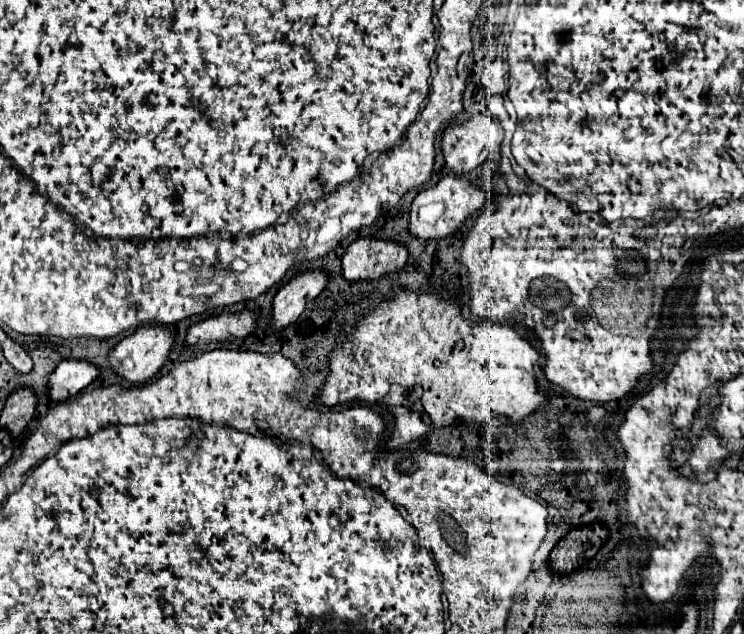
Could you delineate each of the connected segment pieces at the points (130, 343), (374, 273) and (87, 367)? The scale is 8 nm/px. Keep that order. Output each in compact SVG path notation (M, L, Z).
M140 326L110 350L108 364L130 384L148 382L166 362L172 342L172 334L164 328Z
M360 238L346 248L342 258L342 274L348 282L378 280L388 272L396 272L406 264L408 252L396 242L380 242Z
M64 360L56 366L56 370L48 376L48 398L52 402L68 400L86 388L92 380L96 380L98 368L80 360Z

